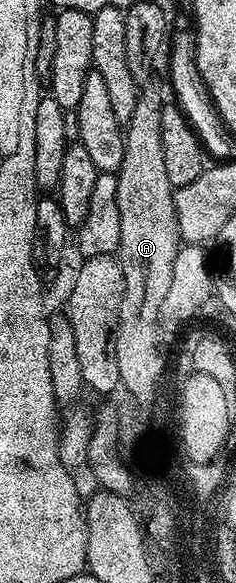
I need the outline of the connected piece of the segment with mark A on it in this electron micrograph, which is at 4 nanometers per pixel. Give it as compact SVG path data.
M147 84L140 89L137 108L133 108L133 116L125 123L125 160L121 160L121 168L117 172L117 212L121 216L121 240L117 257L123 269L126 302L121 302L119 313L122 329L115 330L119 333L119 337L115 339L115 355L117 372L123 370L123 378L127 378L125 386L131 386L131 390L135 390L139 398L157 398L160 393L159 381L163 378L165 355L155 327L155 315L163 295L169 293L169 284L173 281L173 260L177 260L181 245L175 190L169 184L169 175L165 172L165 148L161 148L161 112L165 99L153 87L154 85Z

